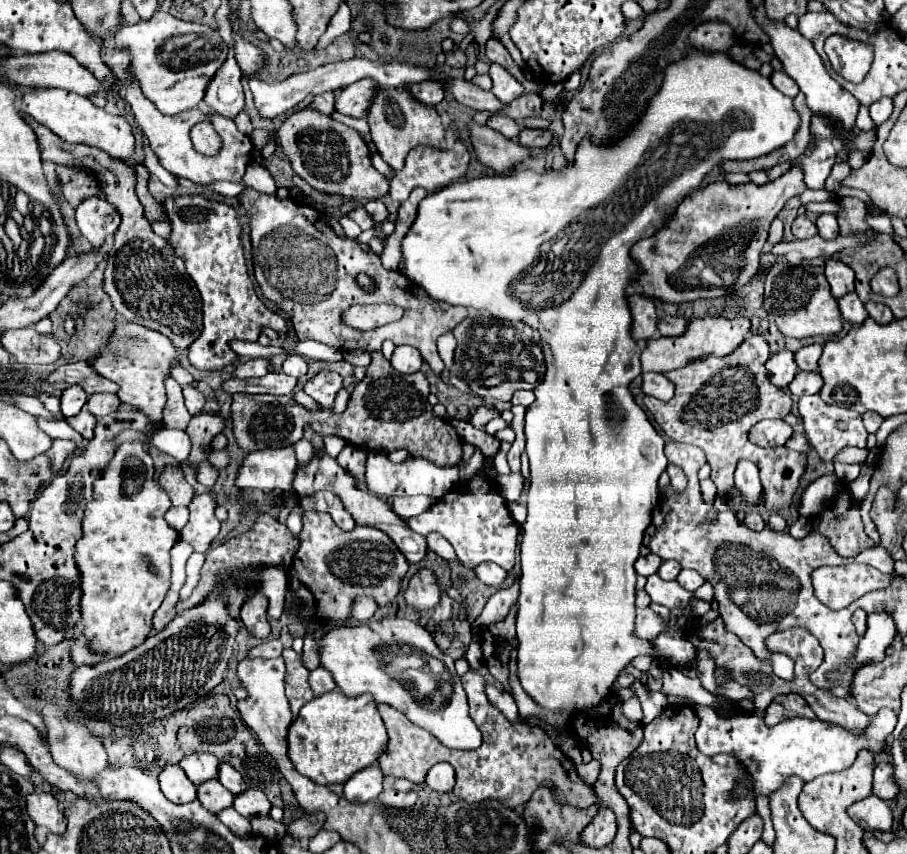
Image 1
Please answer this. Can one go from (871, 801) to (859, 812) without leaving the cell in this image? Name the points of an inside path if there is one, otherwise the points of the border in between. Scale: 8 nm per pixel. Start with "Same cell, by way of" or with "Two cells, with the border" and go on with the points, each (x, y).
Same cell, by way of (866, 808)

